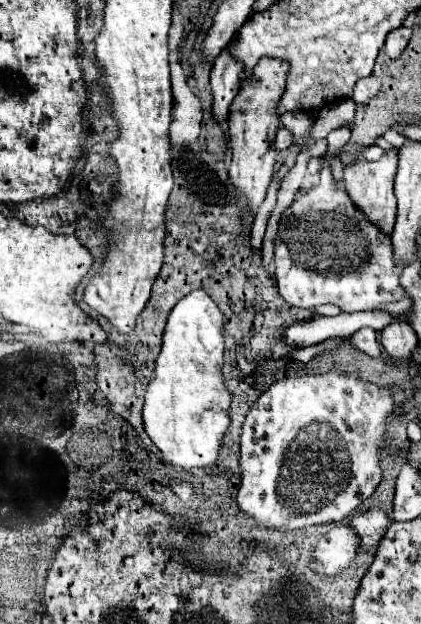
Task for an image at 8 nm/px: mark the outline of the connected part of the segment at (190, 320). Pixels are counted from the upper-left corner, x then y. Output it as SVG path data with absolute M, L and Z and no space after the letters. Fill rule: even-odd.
M194 290L172 308L164 332L162 352L156 360L154 378L146 390L144 402L144 428L154 446L162 452L164 460L172 468L180 468L184 474L190 474L192 468L206 468L218 462L220 448L224 444L226 430L230 426L230 402L232 392L224 384L222 366L224 366L224 348L226 348L226 316L214 304L214 300L202 290Z

